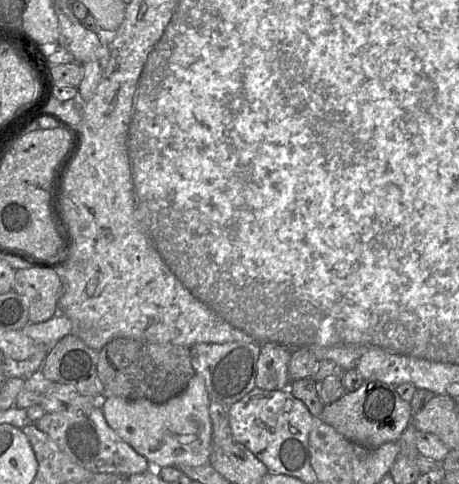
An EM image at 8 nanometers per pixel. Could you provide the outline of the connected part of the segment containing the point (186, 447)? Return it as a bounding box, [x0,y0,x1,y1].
[99,374,212,468]

